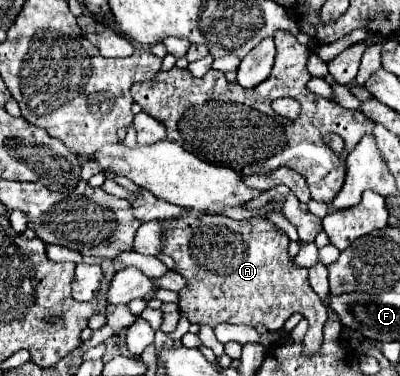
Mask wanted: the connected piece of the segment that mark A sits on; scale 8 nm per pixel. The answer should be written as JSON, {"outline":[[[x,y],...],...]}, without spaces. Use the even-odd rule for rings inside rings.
{"outline":[[[186,211],[176,219],[164,221],[162,253],[170,255],[186,285],[178,291],[180,313],[196,325],[216,327],[220,323],[234,325],[266,325],[268,331],[280,331],[290,315],[300,313],[308,319],[310,329],[304,339],[306,353],[316,353],[322,345],[322,327],[328,309],[308,283],[308,269],[298,267],[288,253],[288,235],[270,219],[236,221],[224,215]],[[198,255],[216,255],[198,281]]]}

